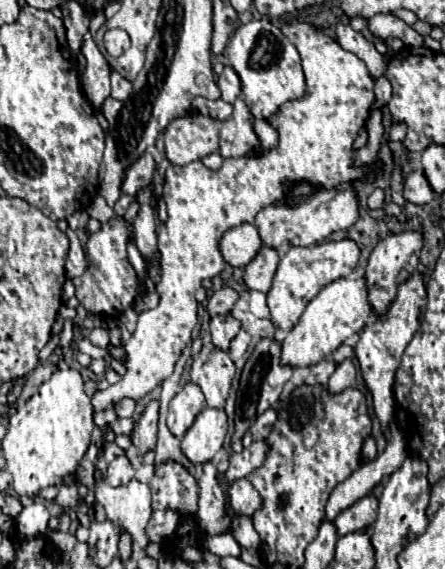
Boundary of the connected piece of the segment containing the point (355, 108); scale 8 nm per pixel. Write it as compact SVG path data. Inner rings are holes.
M285 24L281 32L293 42L293 46L299 50L303 60L303 70L307 78L307 94L301 100L287 102L279 108L279 112L269 120L269 124L279 132L279 146L265 150L263 156L257 158L225 158L223 166L219 170L209 170L201 162L191 162L187 166L173 166L165 170L165 184L163 184L163 200L167 204L167 220L157 230L157 250L161 254L161 280L157 284L157 292L161 296L159 306L153 310L147 310L139 314L137 328L127 340L123 348L109 346L109 352L113 358L121 358L123 352L127 354L127 374L117 382L107 386L105 390L97 390L91 396L91 404L95 412L115 408L115 404L123 398L141 400L145 394L149 394L153 388L157 388L167 376L171 376L175 362L179 360L183 348L192 342L192 332L198 323L198 302L195 300L195 290L201 286L203 278L213 278L221 274L225 268L225 260L219 250L221 234L227 230L243 224L253 222L257 212L269 204L285 202L285 194L289 188L301 180L307 180L311 184L333 188L341 182L351 182L361 178L363 168L353 166L353 140L357 132L365 126L371 104L373 104L373 78L367 72L367 66L363 60L359 60L355 54L343 50L337 40L325 36L321 30L305 24Z

